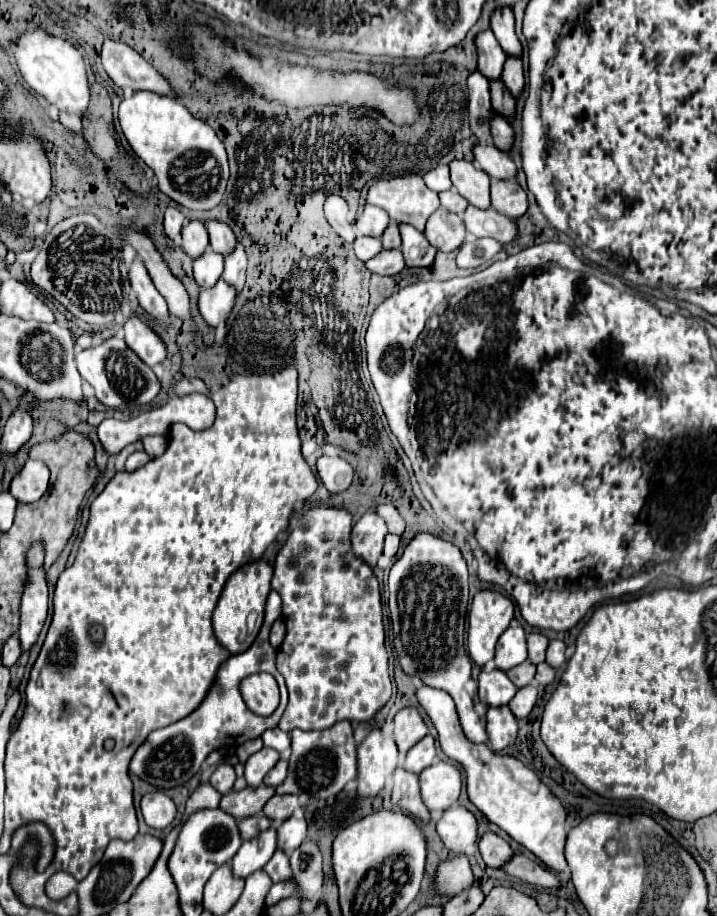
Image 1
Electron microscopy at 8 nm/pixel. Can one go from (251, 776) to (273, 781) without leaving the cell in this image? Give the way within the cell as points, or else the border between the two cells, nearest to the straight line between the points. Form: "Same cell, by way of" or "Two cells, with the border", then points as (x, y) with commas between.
Two cells, with the border (263, 784), (264, 777), (270, 772), (270, 769), (273, 769), (278, 764), (278, 761), (283, 760), (283, 758)

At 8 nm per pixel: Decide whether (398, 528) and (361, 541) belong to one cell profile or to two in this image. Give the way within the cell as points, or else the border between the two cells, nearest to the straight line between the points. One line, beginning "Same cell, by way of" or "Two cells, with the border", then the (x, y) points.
Two cells, with the border (375, 509), (378, 512), (378, 515), (384, 518), (384, 521), (388, 526), (389, 534)

